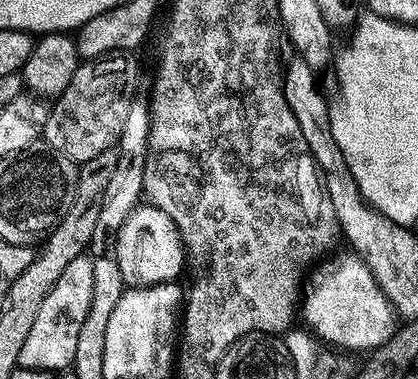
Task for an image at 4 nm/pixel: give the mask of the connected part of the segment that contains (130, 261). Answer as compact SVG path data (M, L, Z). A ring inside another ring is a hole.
M152 204L138 205L129 214L117 232L115 245L115 257L123 272L126 287L129 288L176 283L185 262L187 266L187 249L181 231L171 220L171 216L167 216L167 212Z

